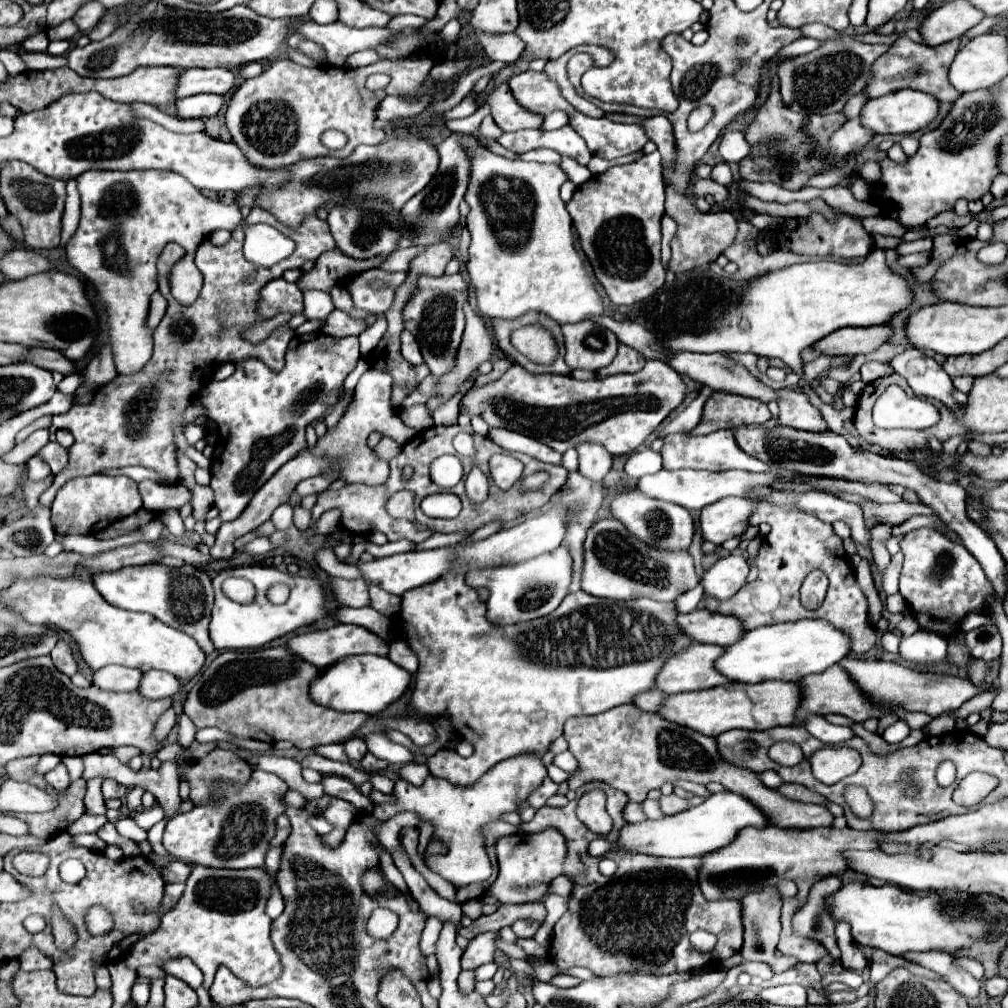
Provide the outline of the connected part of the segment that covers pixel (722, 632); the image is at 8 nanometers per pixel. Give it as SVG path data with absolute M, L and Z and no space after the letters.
M695 610L689 614L679 614L675 618L679 630L699 644L717 644L729 646L743 634L737 618L729 618L723 614L713 614L709 610Z

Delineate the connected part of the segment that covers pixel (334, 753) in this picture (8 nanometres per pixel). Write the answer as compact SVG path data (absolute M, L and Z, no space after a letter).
M339 742L339 744L329 744L329 746L317 746L315 748L317 754L323 754L325 758L333 758L333 760L341 760L341 762L347 762L351 764L349 756L345 754L345 746Z

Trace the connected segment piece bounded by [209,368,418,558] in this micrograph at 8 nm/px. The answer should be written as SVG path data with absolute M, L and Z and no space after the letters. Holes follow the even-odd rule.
M369 368L355 392L353 392L353 400L351 404L345 408L345 414L339 418L335 428L329 428L323 436L317 438L315 446L307 446L303 448L293 460L289 460L287 464L283 464L265 484L263 488L257 490L257 494L253 496L253 500L249 502L247 510L243 510L243 514L235 520L235 522L223 522L215 536L215 544L209 548L209 554L213 558L229 558L235 552L233 542L237 538L255 530L259 524L267 522L273 514L273 510L279 504L285 504L289 500L289 496L293 494L293 488L297 486L297 482L305 480L305 478L313 478L313 476L335 476L335 480L343 480L343 482L359 482L359 484L367 484L367 486L379 486L385 484L389 478L389 464L385 460L381 460L377 456L375 450L371 450L367 446L367 436L373 431L379 431L383 435L393 438L402 445L413 439L418 432L401 422L401 418L397 418L389 406L389 398L391 398L391 376L387 372L381 370L373 370ZM339 464L337 470L333 470L333 466Z

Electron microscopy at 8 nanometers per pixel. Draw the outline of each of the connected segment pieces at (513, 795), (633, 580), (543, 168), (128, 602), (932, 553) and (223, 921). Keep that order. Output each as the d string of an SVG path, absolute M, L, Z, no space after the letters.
M509 758L493 770L489 770L475 784L457 786L445 778L427 776L421 786L413 786L405 780L395 780L393 802L377 804L373 816L377 820L389 820L401 812L415 812L421 822L433 824L433 840L439 840L447 846L443 854L425 854L425 864L435 874L443 876L455 886L467 886L483 882L491 876L491 862L485 850L483 828L489 822L501 820L507 812L517 812L519 806L529 798L531 792L541 786L547 776L547 768L541 758Z
M605 518L595 522L587 530L585 540L585 566L583 566L583 580L581 588L597 598L611 598L611 600L635 600L635 598L651 598L657 602L673 602L677 596L685 594L687 590L695 588L699 578L693 568L693 558L687 550L659 550L649 546L641 538L633 536L619 520Z
M459 136L461 146L471 162L471 180L465 194L469 204L467 230L471 234L467 272L477 294L477 308L487 318L521 318L523 314L535 310L557 324L577 322L577 318L587 318L603 314L601 296L595 290L593 280L587 274L587 262L577 250L577 242L571 232L571 218L559 198L559 188L567 180L557 164L539 164L509 160L483 148L473 136Z
M143 564L119 568L113 572L95 572L93 586L109 604L123 610L147 612L163 624L187 632L205 654L211 654L215 650L207 634L207 624L211 620L213 608L213 588L207 572L189 564L181 568L171 568L165 564Z
M919 528L905 534L901 540L901 552L905 560L899 578L899 592L919 622L919 630L947 638L947 662L967 672L971 654L965 642L959 642L959 624L967 614L981 614L987 608L989 598L995 596L989 578L963 544L951 542L935 528Z
M193 866L181 900L161 918L155 932L131 948L125 956L127 966L137 970L141 964L161 966L167 958L187 956L203 972L207 990L221 964L251 988L271 984L281 976L281 960L269 938L271 918L265 914L265 902L271 894L271 886L273 882L263 868L221 870Z

